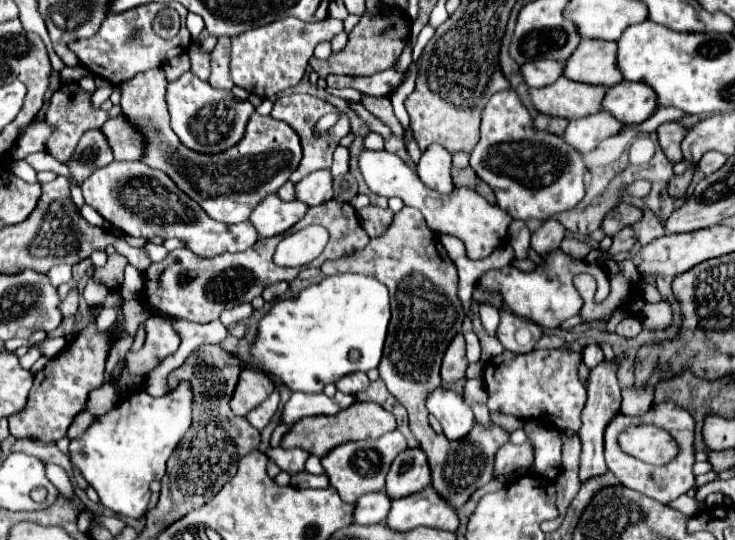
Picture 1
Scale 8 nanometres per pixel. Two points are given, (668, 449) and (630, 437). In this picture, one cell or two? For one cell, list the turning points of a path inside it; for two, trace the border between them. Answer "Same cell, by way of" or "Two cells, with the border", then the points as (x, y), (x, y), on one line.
Same cell, by way of (649, 438)

